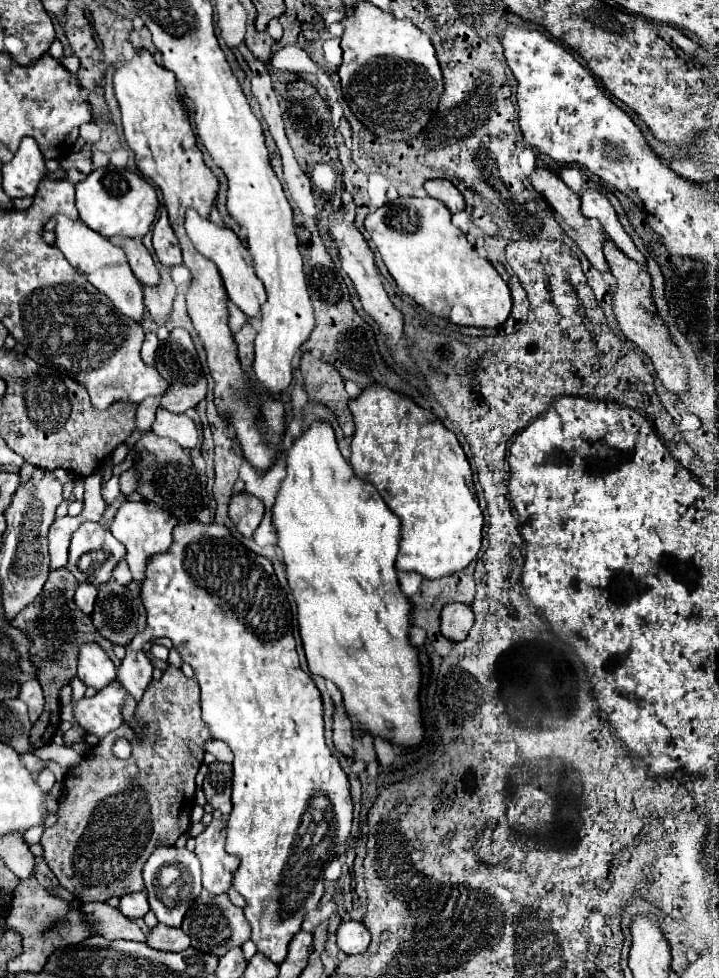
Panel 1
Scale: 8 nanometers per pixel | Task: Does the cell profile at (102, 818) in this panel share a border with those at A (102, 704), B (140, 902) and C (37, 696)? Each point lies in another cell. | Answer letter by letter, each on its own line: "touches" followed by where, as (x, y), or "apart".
A: touches (113, 729)
B: touches (132, 892)
C: apart

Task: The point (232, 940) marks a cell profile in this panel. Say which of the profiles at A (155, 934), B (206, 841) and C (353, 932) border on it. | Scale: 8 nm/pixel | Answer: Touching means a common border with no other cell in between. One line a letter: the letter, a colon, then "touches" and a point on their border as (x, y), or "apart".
A: touches (186, 935)
B: touches (212, 892)
C: apart

